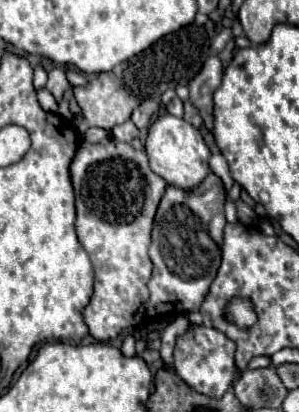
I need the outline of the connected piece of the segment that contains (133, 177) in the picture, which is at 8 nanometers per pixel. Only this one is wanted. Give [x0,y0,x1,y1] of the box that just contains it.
[70,140,168,342]

